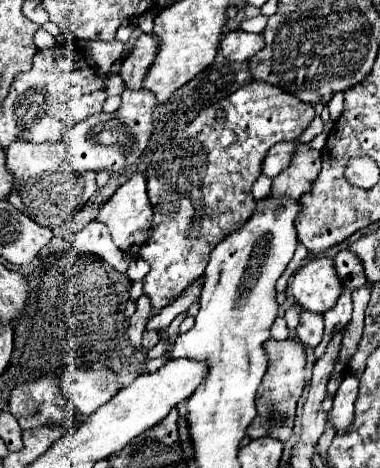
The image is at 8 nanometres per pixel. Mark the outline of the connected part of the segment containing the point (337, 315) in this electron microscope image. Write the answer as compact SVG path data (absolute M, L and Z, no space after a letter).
M345 289L339 295L337 303L329 311L323 313L323 317L325 317L325 333L323 333L323 341L315 347L315 357L321 357L325 353L325 349L327 349L333 333L341 331L351 321L351 309L353 309L353 305L351 305L351 291Z

